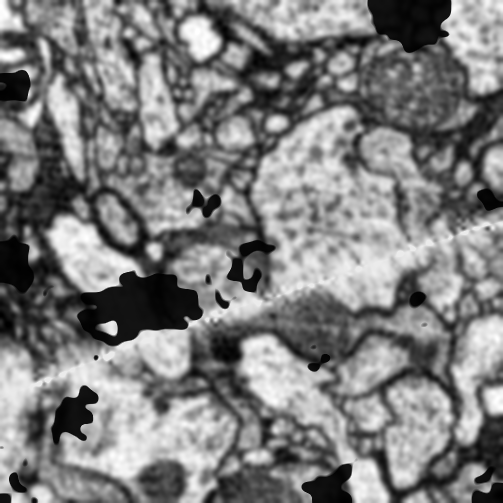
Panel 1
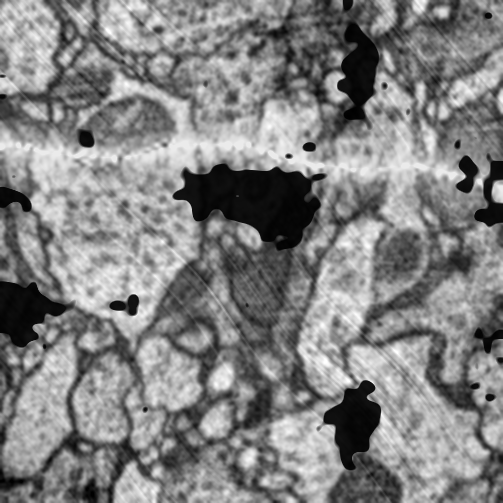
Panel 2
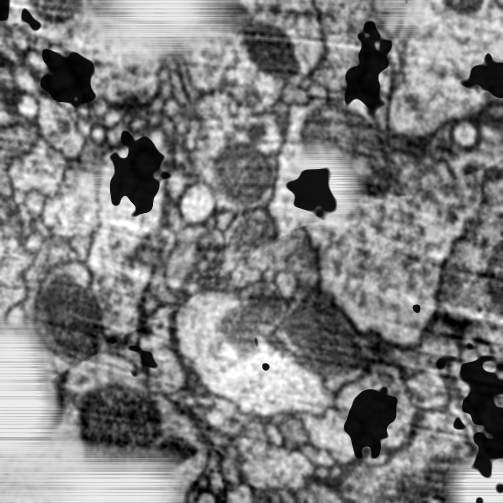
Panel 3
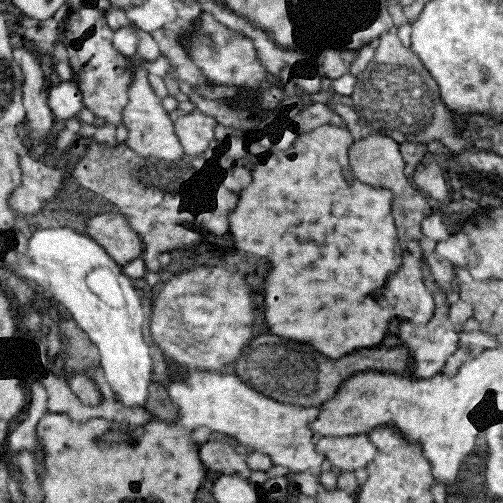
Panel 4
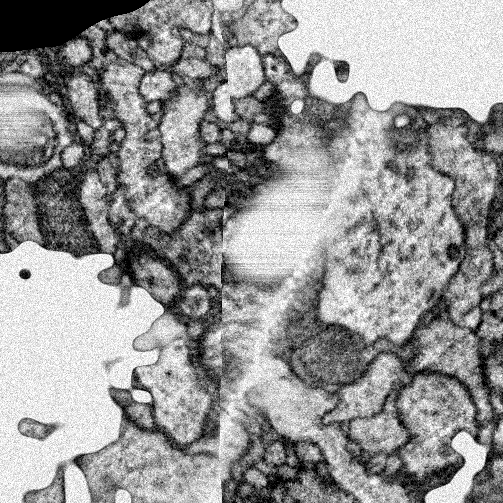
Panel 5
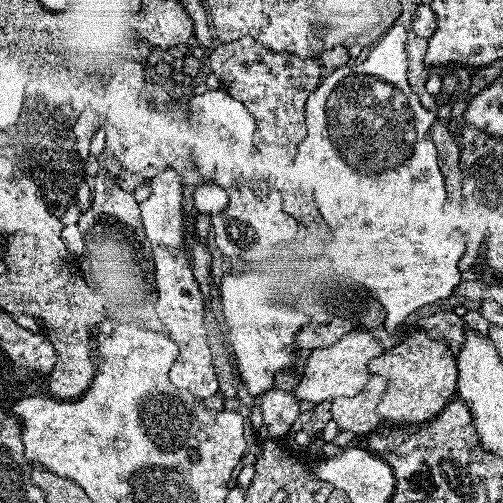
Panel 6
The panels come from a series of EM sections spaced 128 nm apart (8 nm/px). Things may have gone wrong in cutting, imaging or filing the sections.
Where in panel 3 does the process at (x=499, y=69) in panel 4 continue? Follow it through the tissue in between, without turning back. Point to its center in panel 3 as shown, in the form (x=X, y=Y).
(x=453, y=54)

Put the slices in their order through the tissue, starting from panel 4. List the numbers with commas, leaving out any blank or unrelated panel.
4, 1, 5, 2, 6, 3

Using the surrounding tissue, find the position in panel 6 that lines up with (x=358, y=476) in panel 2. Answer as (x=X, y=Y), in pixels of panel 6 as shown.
(x=178, y=480)

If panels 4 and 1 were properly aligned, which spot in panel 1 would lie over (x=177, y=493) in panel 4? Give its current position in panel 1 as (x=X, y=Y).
(x=214, y=451)

